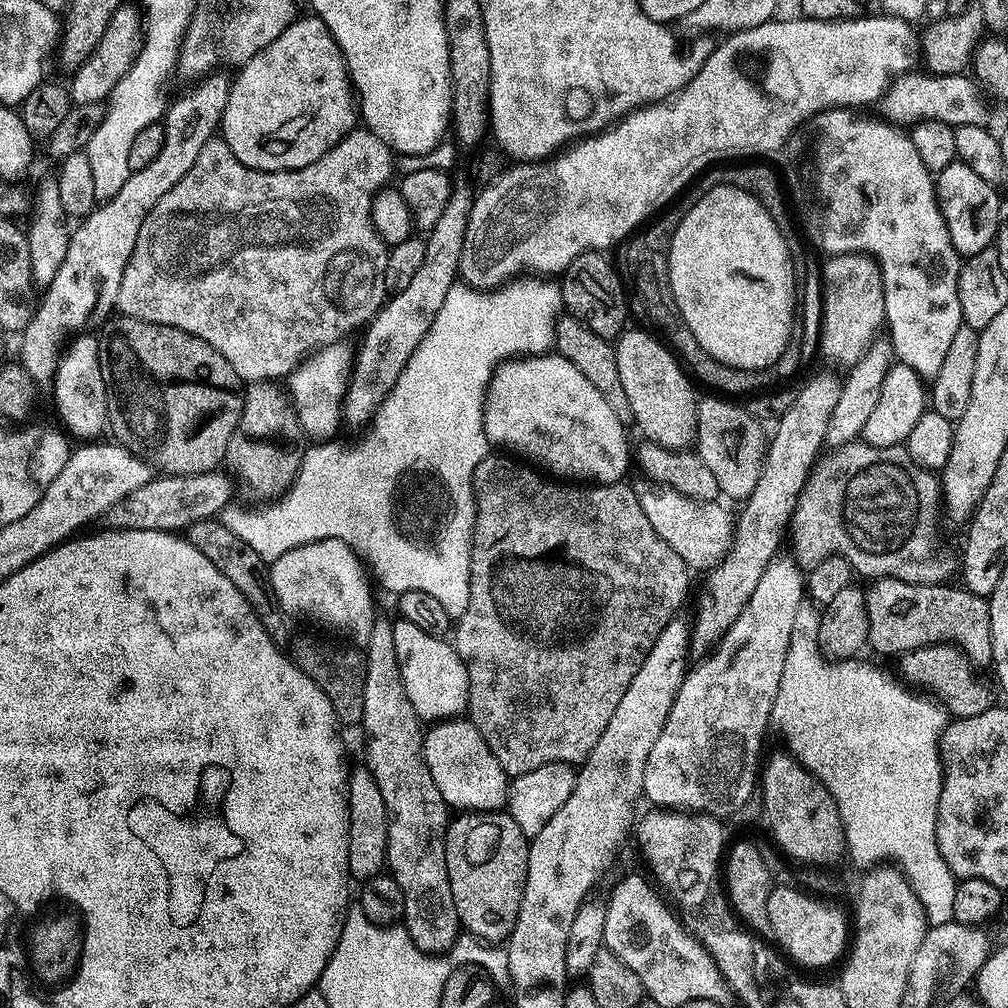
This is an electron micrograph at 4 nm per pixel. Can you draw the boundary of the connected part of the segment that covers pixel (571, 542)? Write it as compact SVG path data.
M489 454L472 472L472 493L476 499L476 521L472 531L472 553L470 554L470 602L466 606L466 614L455 621L456 640L454 647L462 662L468 665L468 710L472 725L486 738L486 746L494 750L494 758L498 758L498 766L510 778L530 774L530 770L538 770L538 766L546 766L550 762L562 762L579 766L594 750L598 738L602 738L602 730L610 723L610 717L618 702L622 702L622 694L626 694L626 686L630 686L630 678L638 674L646 654L654 646L658 634L666 630L666 626L677 619L680 607L688 596L688 565L658 538L654 526L650 526L650 518L646 518L646 510L642 510L637 489L632 489L628 482L619 484L588 484L577 486L572 482L557 482L545 478L535 467L509 458L504 454Z

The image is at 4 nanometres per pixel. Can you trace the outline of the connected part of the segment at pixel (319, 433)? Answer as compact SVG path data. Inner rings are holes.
M344 342L327 344L319 349L318 354L312 354L299 365L301 376L292 384L290 390L294 408L299 413L298 419L305 433L313 432L315 439L327 441L342 425L344 414L344 396L348 393L348 381L352 374L354 352ZM320 355L320 356L318 356ZM296 399L296 400L295 400ZM304 412L304 413L303 413Z

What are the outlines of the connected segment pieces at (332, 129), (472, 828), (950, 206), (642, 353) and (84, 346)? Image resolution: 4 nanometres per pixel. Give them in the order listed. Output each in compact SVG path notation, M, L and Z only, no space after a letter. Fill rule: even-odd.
M315 14L301 15L270 46L258 50L235 73L228 90L219 135L230 146L236 158L246 166L263 172L289 172L310 162L318 162L341 138L358 124L358 108L354 103L354 81L339 42L326 22Z
M507 811L499 812L465 812L457 815L448 825L444 839L446 850L446 870L450 878L450 894L454 894L454 906L458 910L461 929L465 933L477 936L480 940L489 940L496 944L507 941L514 930L518 910L522 906L522 894L526 886L528 873L529 837L518 830L518 822Z
M959 158L942 171L935 173L936 201L940 204L946 230L950 230L950 242L961 257L967 258L982 250L993 247L996 231L1000 228L1000 196L997 189L986 178L974 174L970 166L963 164Z
M640 331L644 332L621 332L614 344L618 378L622 378L626 398L630 398L632 424L644 431L645 441L663 448L691 449L696 439L698 403L693 381L667 343L661 342L651 331Z
M77 335L65 347L56 371L56 379L50 385L50 391L56 395L56 412L61 420L59 423L73 437L81 436L79 439L84 442L103 437L100 435L108 428L108 395L102 382L102 366L98 358L100 341L95 335L88 335Z

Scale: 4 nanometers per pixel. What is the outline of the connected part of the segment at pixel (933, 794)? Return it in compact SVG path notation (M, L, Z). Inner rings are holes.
M812 602L800 604L798 610L794 613L794 627L790 630L790 646L786 650L786 666L782 666L782 682L778 682L778 694L774 698L774 706L772 707L771 727L780 731L780 736L784 739L785 744L783 744L783 747L796 757L797 762L807 772L813 772L824 783L826 790L830 790L830 794L838 806L838 814L844 823L844 842L847 855L849 857L853 856L856 860L876 860L872 862L882 862L885 861L882 859L887 855L893 856L897 860L893 861L899 865L904 875L908 877L908 881L912 883L912 889L918 894L918 898L924 906L924 912L928 916L929 925L951 924L953 923L952 915L954 914L954 890L958 881L955 874L950 870L950 866L946 866L946 862L940 856L938 842L936 841L936 811L938 810L940 781L942 779L940 736L944 732L944 725L948 723L950 717L935 700L909 690L903 683L900 683L901 685L895 684L890 677L883 676L874 665L860 660L864 658L833 662L825 656L820 651L820 643L816 640L820 629L820 613L821 609Z

